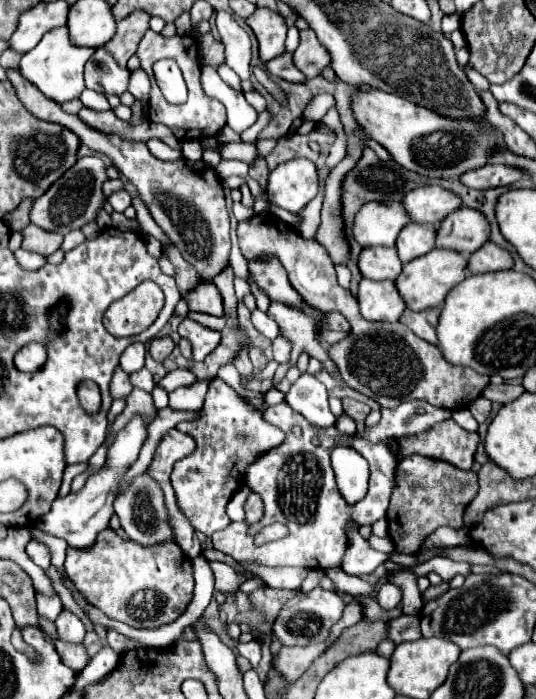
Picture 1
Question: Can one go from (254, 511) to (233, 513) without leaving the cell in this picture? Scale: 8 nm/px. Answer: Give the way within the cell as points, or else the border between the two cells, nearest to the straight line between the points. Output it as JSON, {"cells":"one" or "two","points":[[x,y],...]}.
{"cells":"two","points":[[244,522],[245,513],[243,506],[246,502],[246,499],[248,498],[248,495],[251,493],[251,490]]}

